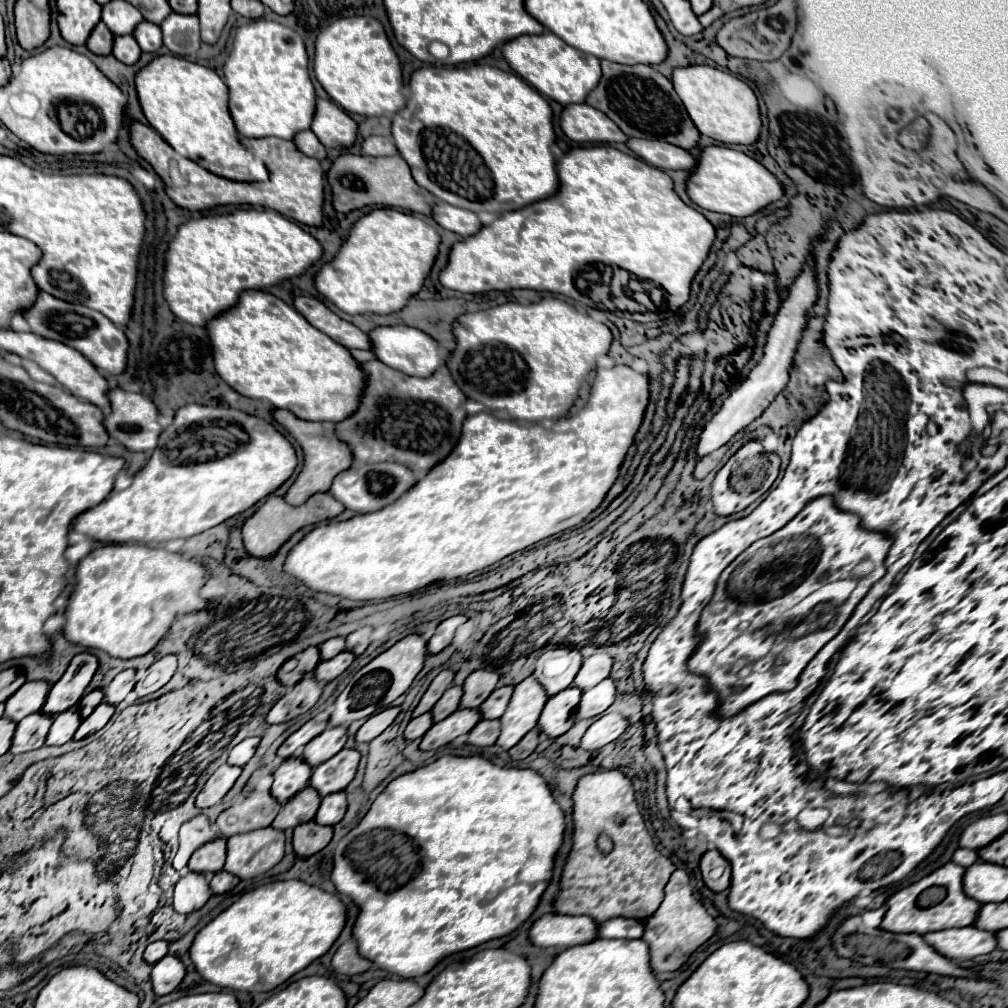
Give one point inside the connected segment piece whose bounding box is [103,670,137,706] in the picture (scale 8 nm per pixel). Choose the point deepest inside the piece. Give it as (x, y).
(122, 684)

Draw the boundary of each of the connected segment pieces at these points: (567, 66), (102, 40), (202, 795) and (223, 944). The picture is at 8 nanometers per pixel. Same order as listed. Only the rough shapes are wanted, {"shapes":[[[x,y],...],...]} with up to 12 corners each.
{"shapes":[[[551,32],[519,36],[503,54],[563,106],[583,104],[599,58]],[[103,22],[91,32],[87,48],[99,56],[111,54],[113,32]],[[219,766],[199,792],[195,806],[211,808],[223,800],[241,768]],[[301,880],[243,894],[193,940],[211,984],[271,992],[347,908]]]}

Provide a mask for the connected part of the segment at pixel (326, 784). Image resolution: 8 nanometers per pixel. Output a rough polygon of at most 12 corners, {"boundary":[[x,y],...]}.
{"boundary":[[343,748],[313,770],[321,798],[353,780],[359,752]]}

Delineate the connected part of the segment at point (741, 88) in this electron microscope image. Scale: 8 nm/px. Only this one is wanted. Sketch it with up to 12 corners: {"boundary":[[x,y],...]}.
{"boundary":[[711,66],[673,72],[703,136],[755,144],[753,88]]}

